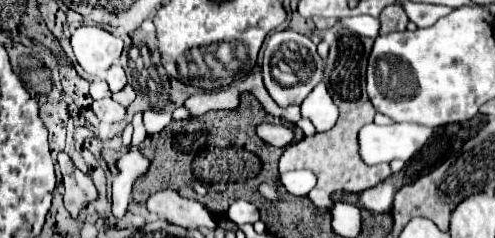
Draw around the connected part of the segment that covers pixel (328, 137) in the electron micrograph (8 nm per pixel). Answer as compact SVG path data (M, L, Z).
M340 29L340 37L332 43L330 55L328 55L328 91L340 109L338 123L334 125L334 129L326 133L316 133L314 137L304 137L302 141L288 145L280 157L282 173L290 171L292 167L310 169L316 173L318 183L308 197L318 209L328 209L330 195L336 191L362 193L364 189L370 189L392 175L390 165L368 167L358 153L358 131L366 123L372 123L376 115L376 109L372 107L366 95L366 63L368 63L372 43L374 43L372 39L356 35L350 29Z

